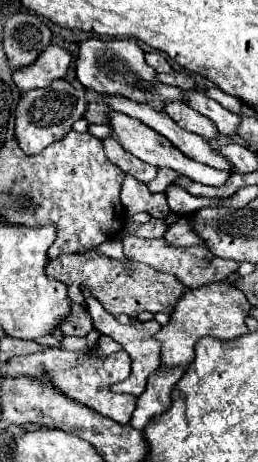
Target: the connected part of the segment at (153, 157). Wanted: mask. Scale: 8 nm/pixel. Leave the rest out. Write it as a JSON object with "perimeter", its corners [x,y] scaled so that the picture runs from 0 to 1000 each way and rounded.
{"perimeter":[[[415,236],[407,245],[415,245],[415,253],[422,253],[422,275],[430,275],[438,292],[453,297],[461,314],[469,314],[477,323],[492,323],[508,335],[539,340],[547,348],[562,348],[562,353],[578,353],[578,357],[601,357],[601,361],[663,361],[663,366],[694,370],[702,379],[717,379],[717,383],[733,383],[733,387],[748,387],[748,392],[764,392],[764,396],[787,396],[787,400],[857,405],[857,400],[880,392],[880,383],[888,383],[880,370],[810,366],[810,361],[795,361],[795,357],[779,357],[779,353],[764,353],[764,348],[748,348],[748,344],[702,335],[694,323],[678,323],[671,314],[655,314],[655,301],[624,297],[616,288],[601,288],[593,279],[578,279],[570,271],[554,271],[539,258],[469,249],[469,245],[438,240],[438,236]]]}

